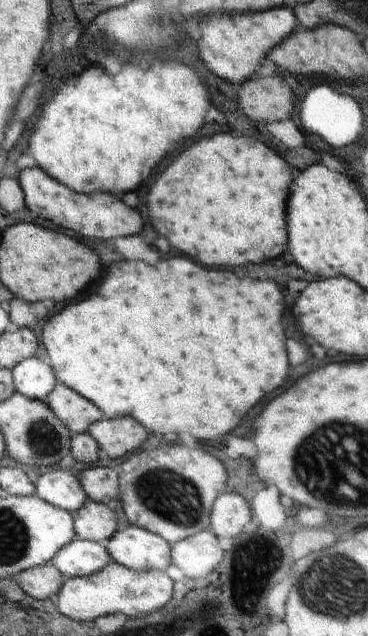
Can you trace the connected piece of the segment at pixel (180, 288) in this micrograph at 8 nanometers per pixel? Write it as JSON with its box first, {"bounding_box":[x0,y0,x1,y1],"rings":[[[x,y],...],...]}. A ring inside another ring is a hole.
{"bounding_box":[43,257,289,441],"rings":[[[169,257],[155,265],[147,265],[143,261],[119,261],[119,263],[113,263],[109,271],[103,275],[97,295],[91,295],[79,303],[71,303],[59,315],[47,321],[43,331],[43,345],[54,375],[78,395],[95,404],[104,418],[114,419],[131,415],[149,433],[151,431],[161,435],[189,433],[199,441],[215,441],[221,435],[231,433],[243,421],[243,417],[249,413],[253,405],[257,405],[267,393],[283,385],[289,373],[289,361],[285,351],[285,331],[281,325],[283,309],[285,309],[285,297],[281,293],[281,287],[275,281],[249,281],[245,277],[239,279],[231,271],[205,269],[187,257]]]}

